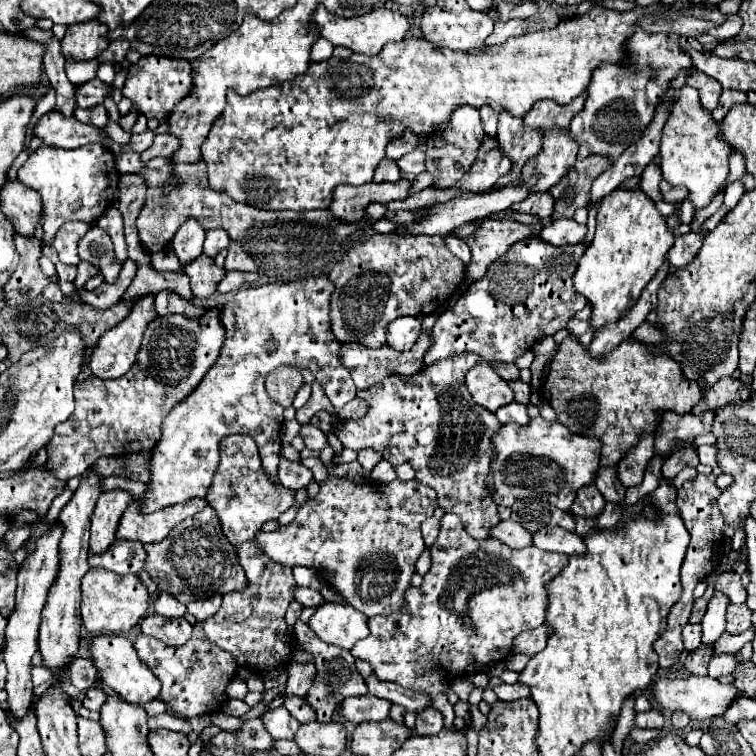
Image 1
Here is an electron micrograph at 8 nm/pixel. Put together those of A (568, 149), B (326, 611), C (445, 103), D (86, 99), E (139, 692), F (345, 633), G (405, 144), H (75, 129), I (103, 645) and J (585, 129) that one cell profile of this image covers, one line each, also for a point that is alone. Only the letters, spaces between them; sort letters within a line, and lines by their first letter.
A
B F
C
D
E I
G
H
J

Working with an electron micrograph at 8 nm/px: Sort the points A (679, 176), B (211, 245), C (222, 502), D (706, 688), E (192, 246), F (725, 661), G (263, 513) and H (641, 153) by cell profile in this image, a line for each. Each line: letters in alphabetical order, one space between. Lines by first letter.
A
B
C G
D
E
F
H

